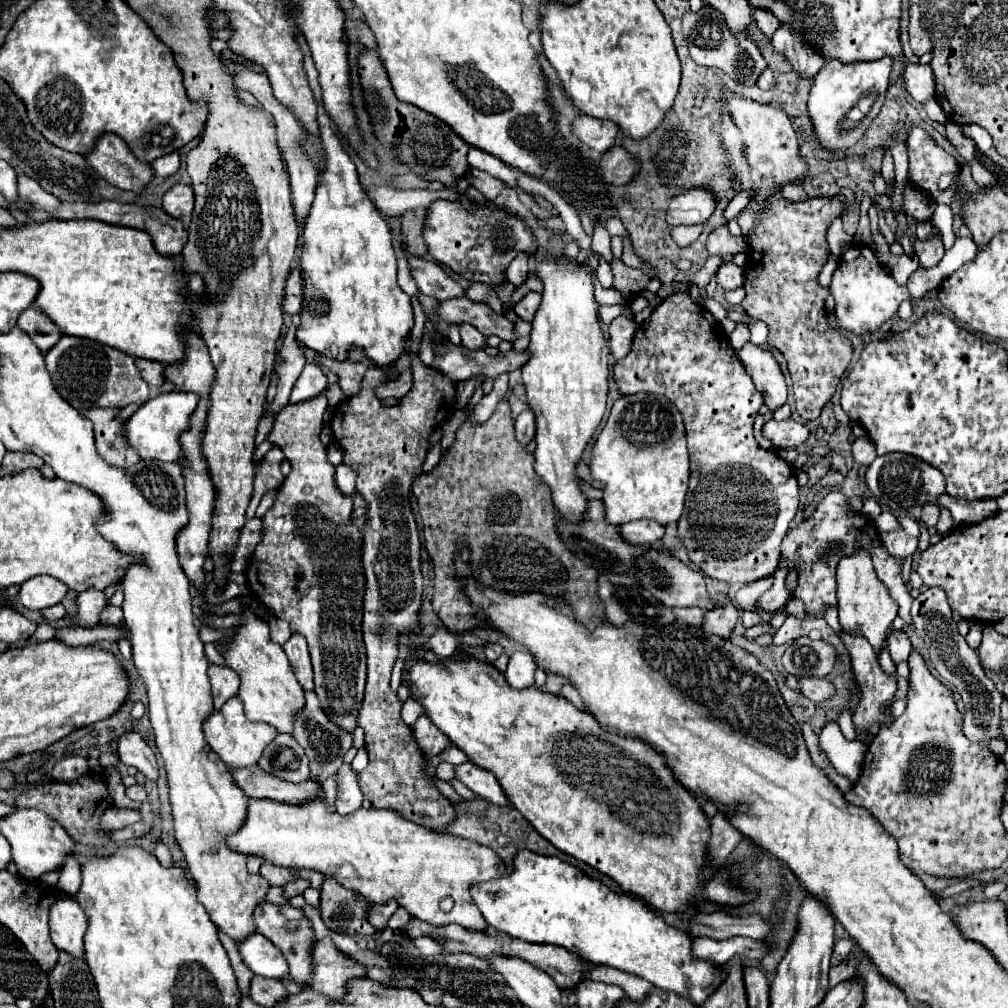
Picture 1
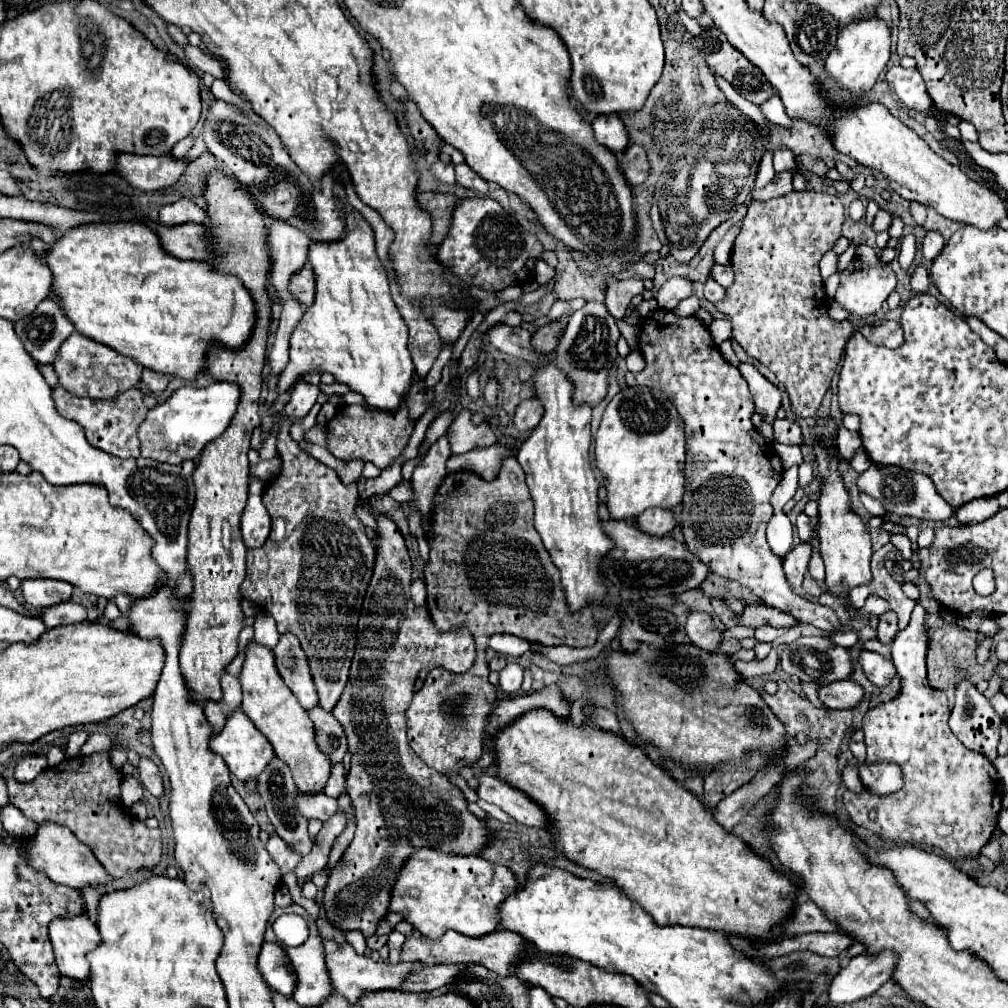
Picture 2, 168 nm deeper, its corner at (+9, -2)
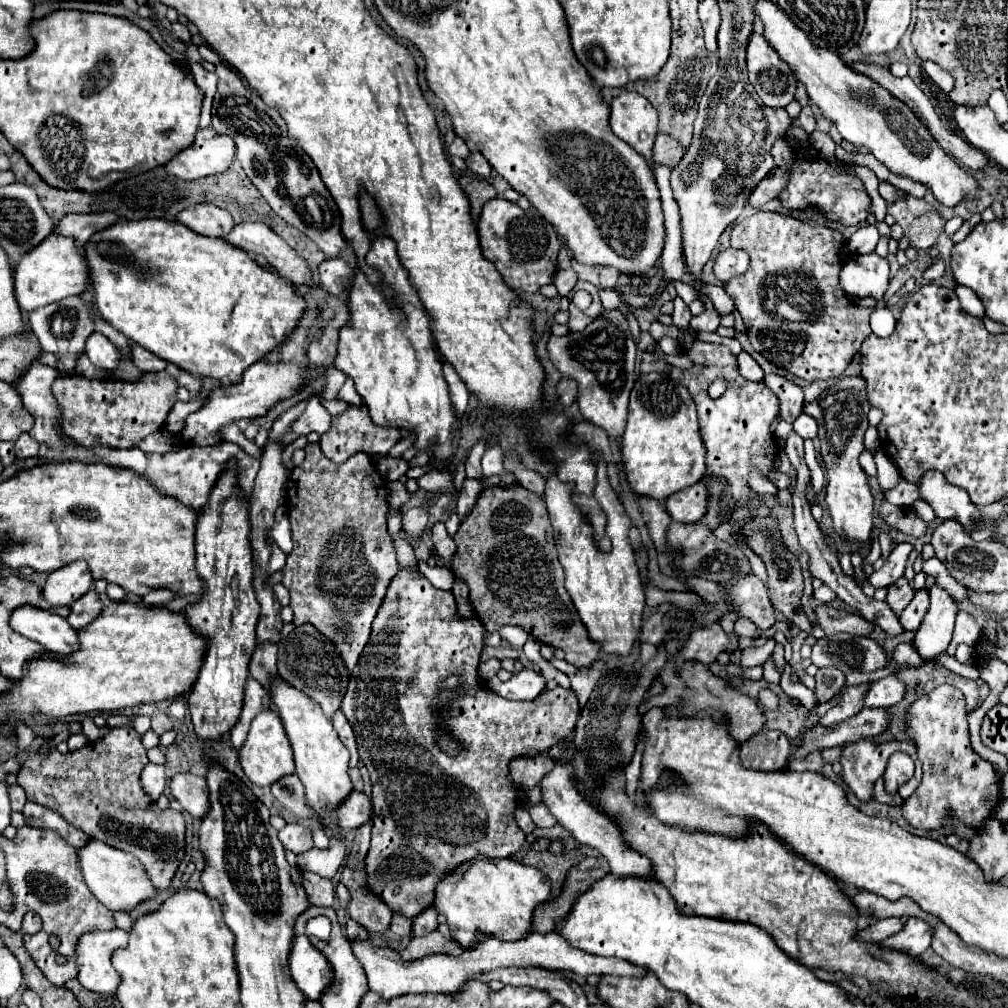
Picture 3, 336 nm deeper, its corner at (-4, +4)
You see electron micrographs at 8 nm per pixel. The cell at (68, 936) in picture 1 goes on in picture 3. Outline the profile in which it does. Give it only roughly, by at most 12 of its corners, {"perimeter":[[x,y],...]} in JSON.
{"perimeter":[[124,930],[80,938],[78,980],[98,994],[114,994],[120,974],[110,958],[128,946]]}

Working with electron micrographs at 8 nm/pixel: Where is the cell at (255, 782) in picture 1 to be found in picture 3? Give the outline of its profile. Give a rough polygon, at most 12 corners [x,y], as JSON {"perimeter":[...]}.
{"perimeter":[[354,792],[338,810],[338,824],[350,836],[370,822],[372,800]]}

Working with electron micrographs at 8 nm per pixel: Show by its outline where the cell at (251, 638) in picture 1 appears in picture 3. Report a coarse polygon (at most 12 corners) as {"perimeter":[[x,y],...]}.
{"perimeter":[[274,680],[306,804],[328,836],[350,796],[348,750],[322,708]]}

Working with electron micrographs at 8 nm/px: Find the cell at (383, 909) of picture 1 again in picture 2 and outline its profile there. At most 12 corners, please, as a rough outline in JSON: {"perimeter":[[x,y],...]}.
{"perimeter":[[387,912],[377,926],[375,934],[391,934],[403,916]]}

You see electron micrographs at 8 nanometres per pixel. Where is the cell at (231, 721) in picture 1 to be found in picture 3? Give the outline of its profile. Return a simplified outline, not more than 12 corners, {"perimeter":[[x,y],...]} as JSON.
{"perimeter":[[254,718],[238,750],[246,776],[270,786],[294,774],[282,718]]}

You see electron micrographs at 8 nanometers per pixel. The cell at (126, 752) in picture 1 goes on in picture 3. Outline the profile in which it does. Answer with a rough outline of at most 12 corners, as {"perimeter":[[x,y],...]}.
{"perimeter":[[176,774],[172,796],[202,820],[208,810],[204,776]]}

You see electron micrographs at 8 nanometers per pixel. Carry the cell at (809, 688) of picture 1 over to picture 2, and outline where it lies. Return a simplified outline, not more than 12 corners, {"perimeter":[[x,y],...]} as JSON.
{"perimeter":[[851,680],[819,688],[825,708],[853,708],[863,688]]}

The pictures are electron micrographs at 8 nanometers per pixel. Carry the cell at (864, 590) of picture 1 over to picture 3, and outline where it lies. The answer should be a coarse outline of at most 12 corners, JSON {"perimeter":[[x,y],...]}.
{"perimeter":[[862,376],[804,406],[818,422],[826,504],[844,542],[864,546],[874,500],[858,464],[870,402]]}

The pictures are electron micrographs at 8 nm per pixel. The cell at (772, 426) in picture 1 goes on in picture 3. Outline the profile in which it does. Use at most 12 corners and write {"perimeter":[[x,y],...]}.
{"perimeter":[[800,414],[794,430],[806,440],[816,438],[816,420]]}

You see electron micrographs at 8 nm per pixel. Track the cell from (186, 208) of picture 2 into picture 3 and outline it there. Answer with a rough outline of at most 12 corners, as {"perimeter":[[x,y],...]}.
{"perimeter":[[214,204],[186,208],[178,222],[204,236],[228,236],[232,214]]}

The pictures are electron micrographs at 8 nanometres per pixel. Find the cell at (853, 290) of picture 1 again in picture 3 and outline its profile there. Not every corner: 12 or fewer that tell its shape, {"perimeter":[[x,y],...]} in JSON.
{"perimeter":[[876,252],[842,264],[848,296],[884,296],[890,268]]}

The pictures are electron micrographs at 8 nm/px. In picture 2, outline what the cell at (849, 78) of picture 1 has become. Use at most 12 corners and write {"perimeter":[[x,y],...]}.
{"perimeter":[[869,18],[839,32],[825,72],[861,96],[887,66],[891,36]]}

